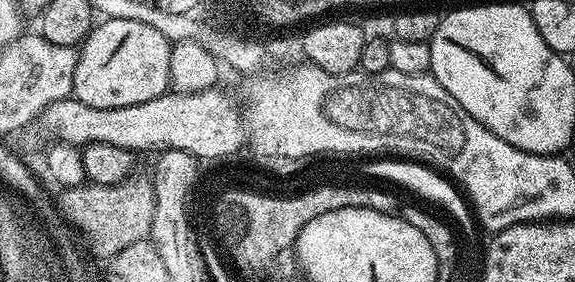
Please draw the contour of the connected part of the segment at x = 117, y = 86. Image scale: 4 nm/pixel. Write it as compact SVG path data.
M105 19L94 24L88 37L81 42L77 54L72 96L87 103L87 107L135 107L135 103L147 103L159 95L170 92L171 51L173 45L162 33L147 23L135 19Z

